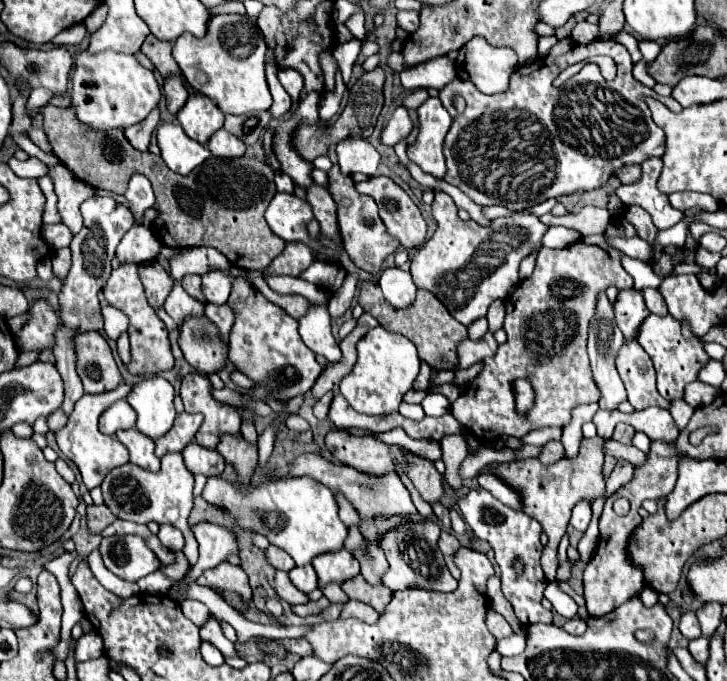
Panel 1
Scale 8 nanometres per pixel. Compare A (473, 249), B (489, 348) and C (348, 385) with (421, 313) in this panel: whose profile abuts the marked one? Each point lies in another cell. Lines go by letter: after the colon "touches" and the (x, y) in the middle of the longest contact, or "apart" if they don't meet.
A: touches (445, 306)
B: touches (456, 351)
C: touches (405, 337)

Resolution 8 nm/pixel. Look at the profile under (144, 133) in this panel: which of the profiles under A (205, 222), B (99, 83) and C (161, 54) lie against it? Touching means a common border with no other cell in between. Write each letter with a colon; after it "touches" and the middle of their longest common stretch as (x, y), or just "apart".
A: touches (131, 143)
B: touches (142, 119)
C: apart

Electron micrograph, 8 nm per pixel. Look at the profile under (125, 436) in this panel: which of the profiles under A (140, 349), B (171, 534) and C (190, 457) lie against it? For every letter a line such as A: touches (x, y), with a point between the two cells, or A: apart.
A: apart
B: apart
C: apart

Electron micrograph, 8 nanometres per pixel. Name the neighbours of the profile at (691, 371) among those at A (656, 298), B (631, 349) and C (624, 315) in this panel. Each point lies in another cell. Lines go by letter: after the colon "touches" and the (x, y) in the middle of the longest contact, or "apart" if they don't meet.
A: touches (659, 315)
B: touches (654, 370)
C: touches (641, 325)

